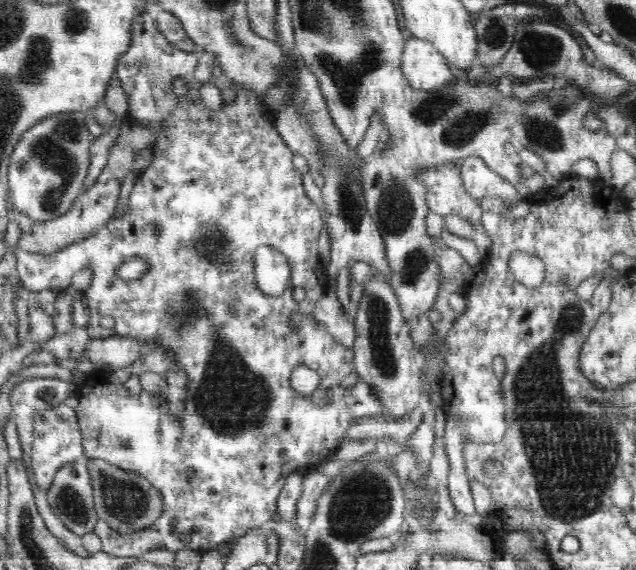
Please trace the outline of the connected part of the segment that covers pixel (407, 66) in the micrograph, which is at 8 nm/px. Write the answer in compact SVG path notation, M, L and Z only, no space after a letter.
M414 36L405 41L401 70L410 87L422 91L450 85L455 82L457 73L429 41Z

